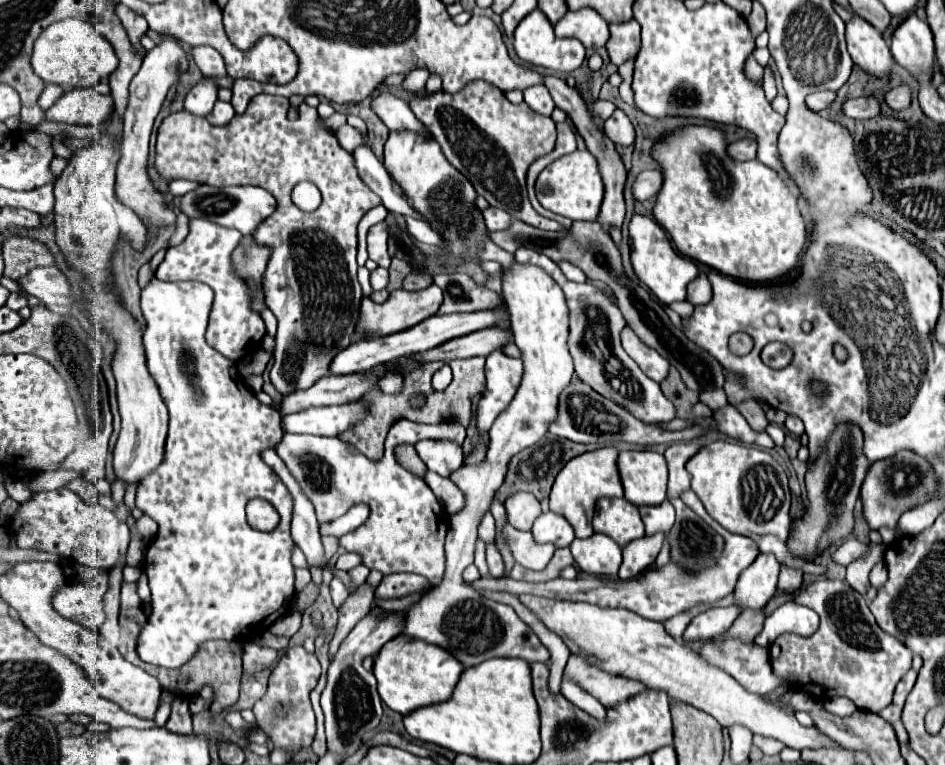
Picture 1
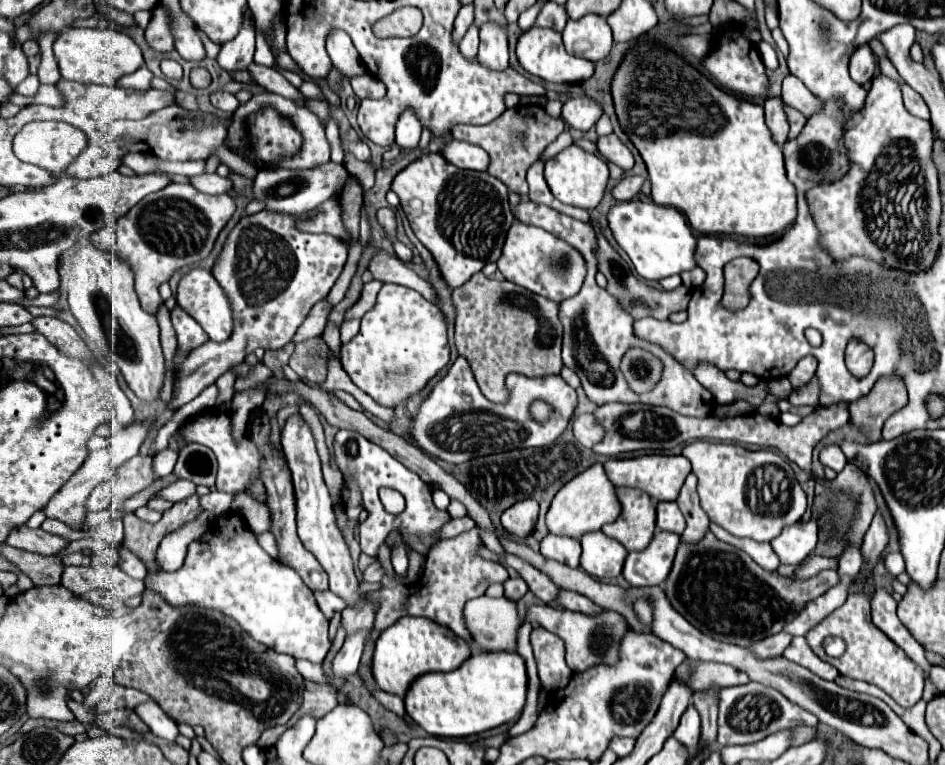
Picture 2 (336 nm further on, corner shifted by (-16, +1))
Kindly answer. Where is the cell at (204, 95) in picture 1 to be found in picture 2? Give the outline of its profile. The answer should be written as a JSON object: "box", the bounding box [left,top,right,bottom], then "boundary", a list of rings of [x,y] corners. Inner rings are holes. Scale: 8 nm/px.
{"box":[216,16,256,72],"boundary":[[[244,16],[240,32],[222,46],[222,50],[216,58],[220,68],[226,72],[246,70],[252,64],[254,42],[256,42],[256,28],[252,22],[252,16]]]}

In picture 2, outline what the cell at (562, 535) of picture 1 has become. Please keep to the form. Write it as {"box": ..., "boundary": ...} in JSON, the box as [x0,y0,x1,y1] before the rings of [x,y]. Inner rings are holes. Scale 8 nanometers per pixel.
{"box":[540,534,580,568],"boundary":[[[548,534],[540,542],[540,554],[548,560],[556,560],[556,562],[562,562],[570,568],[578,568],[578,564],[580,564],[580,542],[576,538]]]}

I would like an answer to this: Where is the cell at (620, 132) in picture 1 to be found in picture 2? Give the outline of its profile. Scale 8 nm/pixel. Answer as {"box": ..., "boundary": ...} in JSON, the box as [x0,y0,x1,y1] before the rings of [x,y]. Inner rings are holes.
{"box":[596,134,634,172],"boundary":[[[610,134],[610,136],[604,136],[596,142],[600,154],[604,158],[608,158],[608,162],[620,166],[624,172],[628,172],[632,166],[634,166],[634,158],[632,158],[632,152],[618,140],[618,136]]]}

